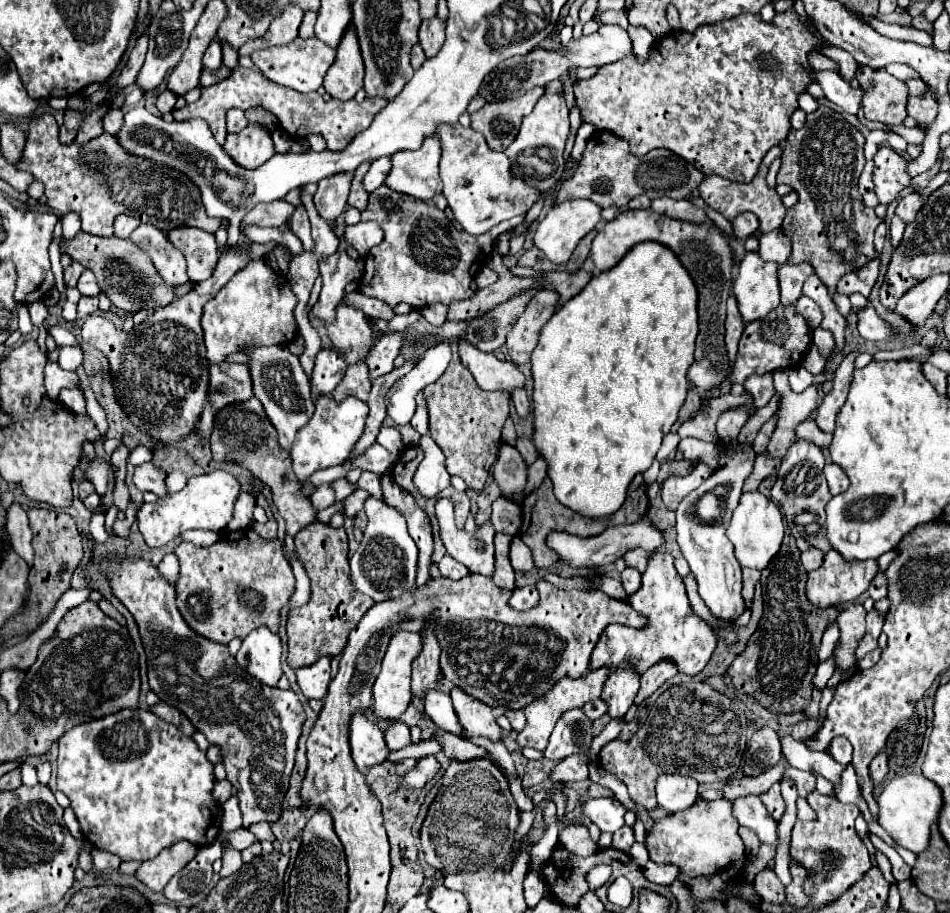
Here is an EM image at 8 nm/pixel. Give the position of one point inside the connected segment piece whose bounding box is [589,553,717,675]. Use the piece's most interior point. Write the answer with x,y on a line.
673,631

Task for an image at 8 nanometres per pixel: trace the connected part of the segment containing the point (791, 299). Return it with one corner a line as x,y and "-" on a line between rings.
799,263
799,265
781,265
779,277
781,277
781,305
793,305
801,297
801,287
809,275
813,275
815,269
811,263

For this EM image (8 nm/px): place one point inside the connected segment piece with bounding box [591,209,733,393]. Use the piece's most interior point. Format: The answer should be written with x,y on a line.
703,251

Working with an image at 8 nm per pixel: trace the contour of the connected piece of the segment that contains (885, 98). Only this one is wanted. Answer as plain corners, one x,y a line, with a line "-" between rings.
865,65
859,67
857,79
865,87
865,119
881,119
887,125
901,125
901,121
907,117
907,85
889,75
885,69
871,69

